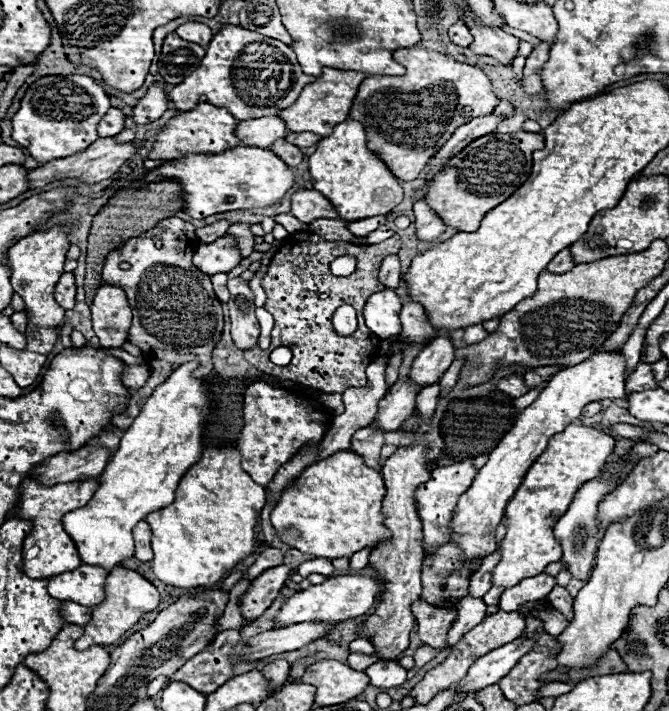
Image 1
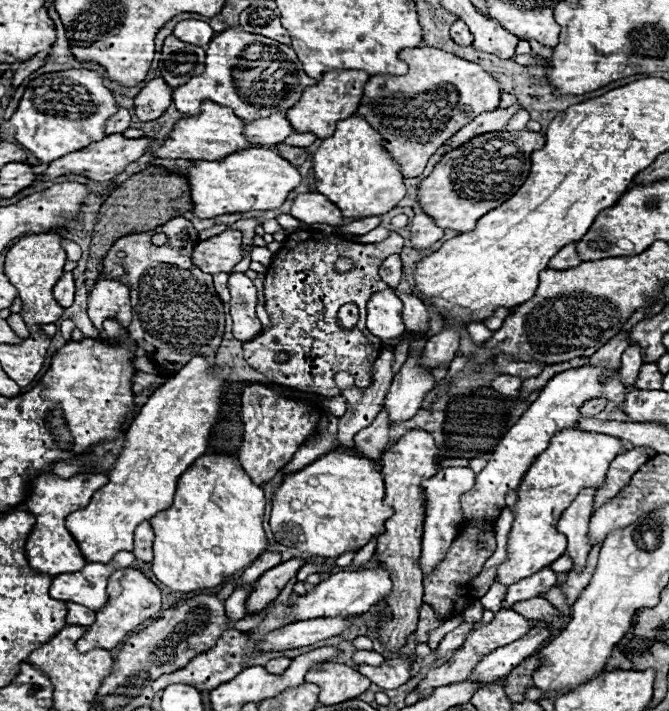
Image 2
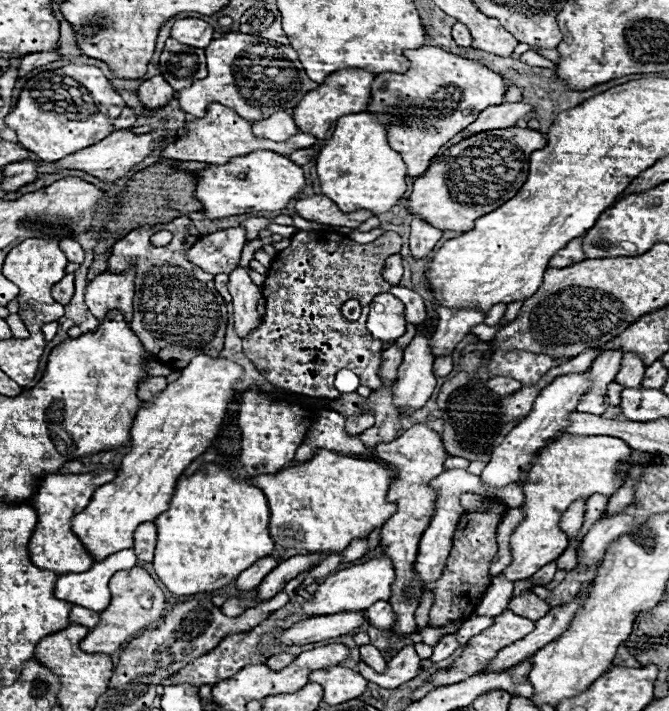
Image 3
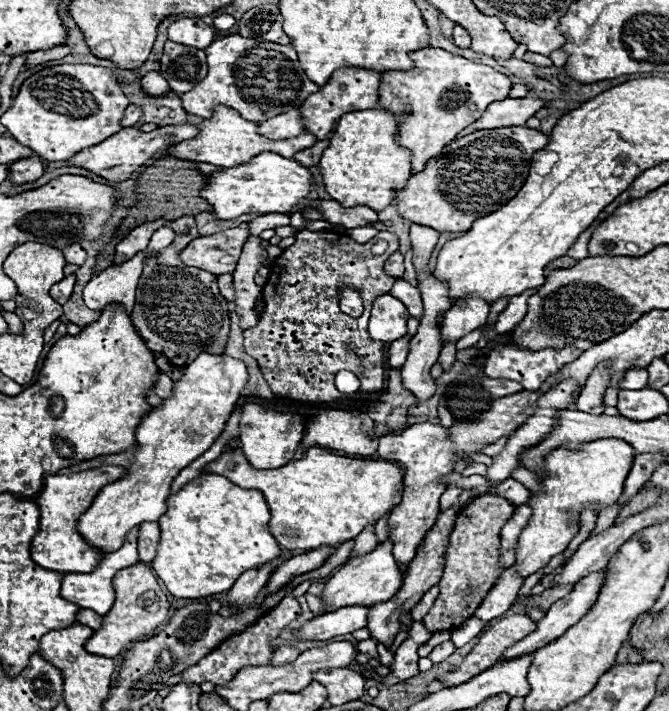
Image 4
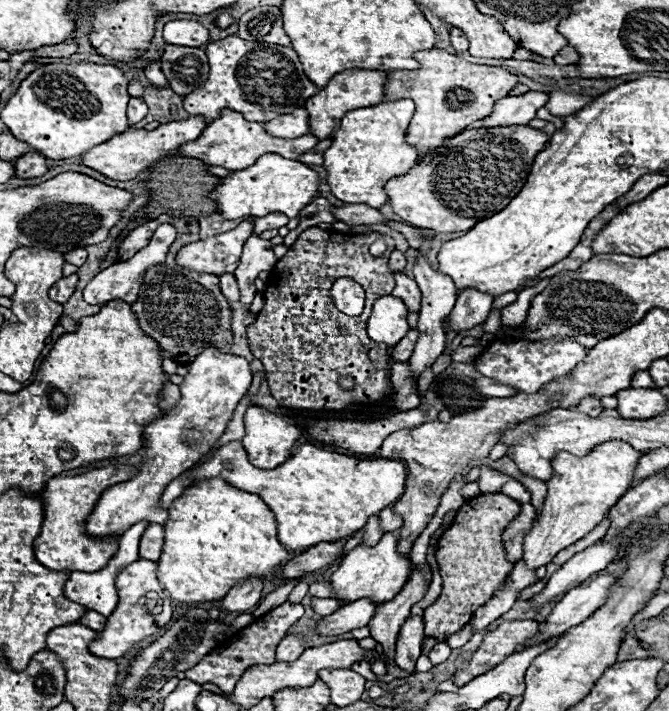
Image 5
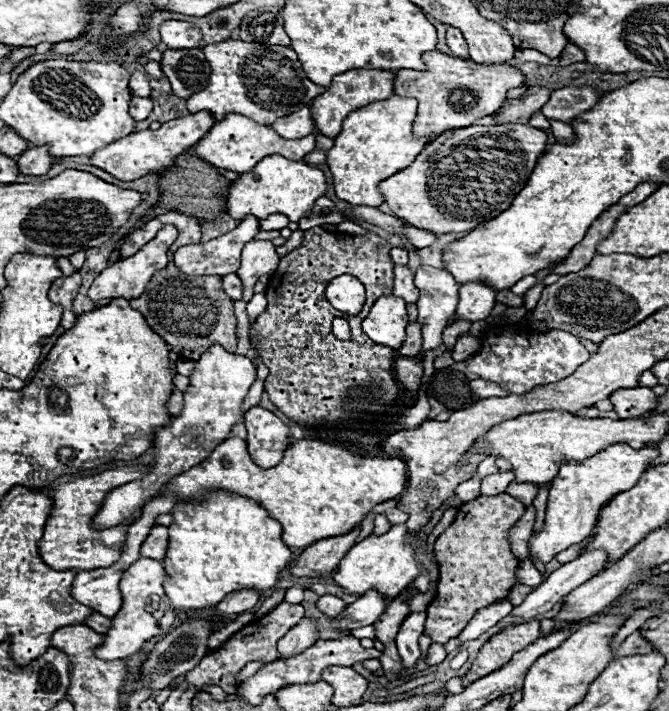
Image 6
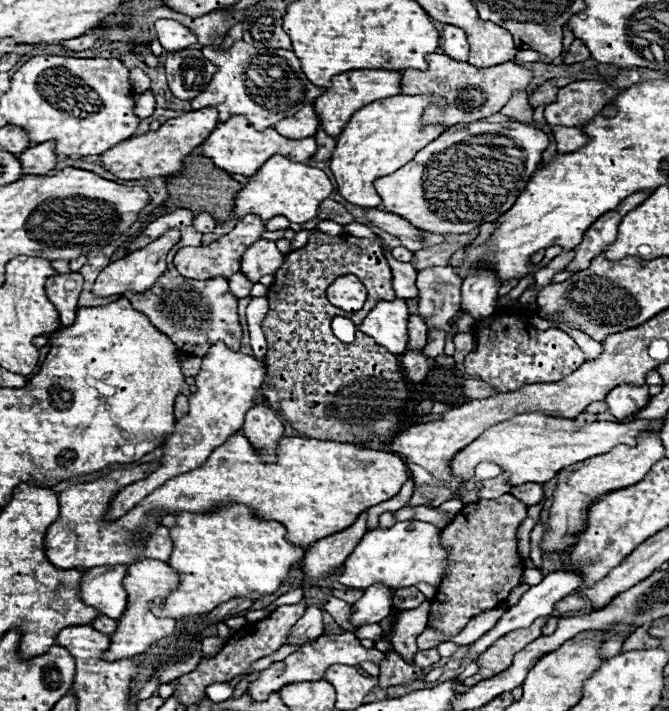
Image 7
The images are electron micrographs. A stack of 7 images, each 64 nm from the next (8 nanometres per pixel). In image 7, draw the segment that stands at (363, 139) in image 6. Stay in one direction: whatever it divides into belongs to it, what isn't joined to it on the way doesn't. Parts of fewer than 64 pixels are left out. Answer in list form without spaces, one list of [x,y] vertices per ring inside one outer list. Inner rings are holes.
[[[396,94],[392,98],[376,100],[360,108],[352,116],[352,120],[338,136],[336,150],[332,152],[330,158],[330,170],[336,178],[338,192],[348,202],[358,206],[368,206],[368,208],[378,206],[382,200],[374,188],[374,180],[380,176],[388,176],[398,168],[402,168],[404,164],[408,164],[408,160],[412,160],[420,148],[436,140],[436,136],[440,136],[446,130],[446,126],[442,124],[424,126],[422,116],[430,104],[444,108],[446,100],[434,94],[416,94],[416,96]]]

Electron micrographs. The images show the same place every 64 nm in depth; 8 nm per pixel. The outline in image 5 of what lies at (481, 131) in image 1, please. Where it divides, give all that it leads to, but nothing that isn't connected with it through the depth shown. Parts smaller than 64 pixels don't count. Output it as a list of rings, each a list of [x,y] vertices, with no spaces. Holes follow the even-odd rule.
[[[530,90],[522,96],[506,96],[504,100],[498,100],[492,114],[484,120],[478,120],[470,124],[468,128],[492,128],[492,126],[516,126],[516,124],[528,124],[532,118],[536,118],[536,110],[542,108],[548,102],[548,94]]]

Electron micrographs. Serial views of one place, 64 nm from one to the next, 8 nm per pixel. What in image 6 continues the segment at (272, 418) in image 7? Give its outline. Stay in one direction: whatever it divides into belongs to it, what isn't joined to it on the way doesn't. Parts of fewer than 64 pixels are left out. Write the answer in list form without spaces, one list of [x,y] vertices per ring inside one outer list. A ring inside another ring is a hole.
[[[252,406],[244,414],[244,424],[248,430],[248,450],[256,464],[262,468],[272,468],[284,456],[284,448],[290,444],[290,430],[286,424],[262,406]]]

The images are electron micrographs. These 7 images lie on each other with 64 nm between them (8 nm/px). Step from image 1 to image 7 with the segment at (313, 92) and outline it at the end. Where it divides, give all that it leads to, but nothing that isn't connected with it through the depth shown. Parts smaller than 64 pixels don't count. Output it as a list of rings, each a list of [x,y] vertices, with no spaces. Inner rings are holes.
[[[350,70],[334,76],[332,86],[314,100],[314,110],[320,116],[322,130],[330,136],[338,136],[344,130],[344,124],[348,124],[348,120],[356,110],[360,110],[362,106],[374,100],[400,94],[402,92],[400,78],[402,78],[402,72],[388,72],[388,70]]]

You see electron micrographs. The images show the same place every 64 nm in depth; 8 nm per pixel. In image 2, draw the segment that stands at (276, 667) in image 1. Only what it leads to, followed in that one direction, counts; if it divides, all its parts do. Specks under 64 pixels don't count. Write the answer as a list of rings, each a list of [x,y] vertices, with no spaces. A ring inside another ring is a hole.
[[[282,656],[282,658],[272,658],[272,660],[266,664],[266,670],[268,670],[270,674],[282,674],[282,672],[288,668],[288,664],[290,664],[290,658],[286,658],[286,656]]]

